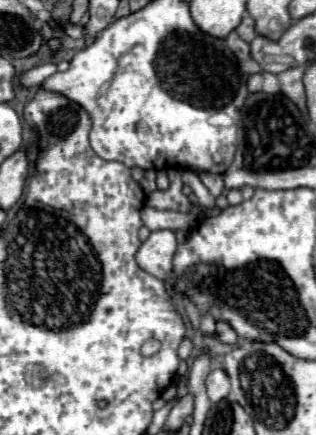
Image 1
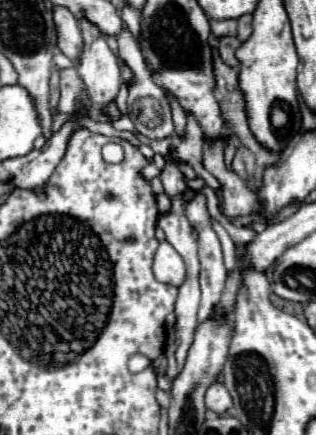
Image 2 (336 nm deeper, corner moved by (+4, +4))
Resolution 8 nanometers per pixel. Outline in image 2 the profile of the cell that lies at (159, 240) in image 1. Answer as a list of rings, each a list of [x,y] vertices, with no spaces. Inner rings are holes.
[[[162,241],[156,255],[154,255],[154,277],[160,283],[168,283],[178,287],[184,281],[186,269],[184,269],[184,261],[182,257],[176,253],[176,249],[172,249],[172,245],[168,241]]]

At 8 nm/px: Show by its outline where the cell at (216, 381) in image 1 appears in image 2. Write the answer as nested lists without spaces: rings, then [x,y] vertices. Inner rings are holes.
[[[218,381],[212,383],[208,387],[208,393],[206,393],[206,409],[222,415],[230,407],[232,407],[232,397],[230,397],[228,389],[222,383],[218,383]]]

